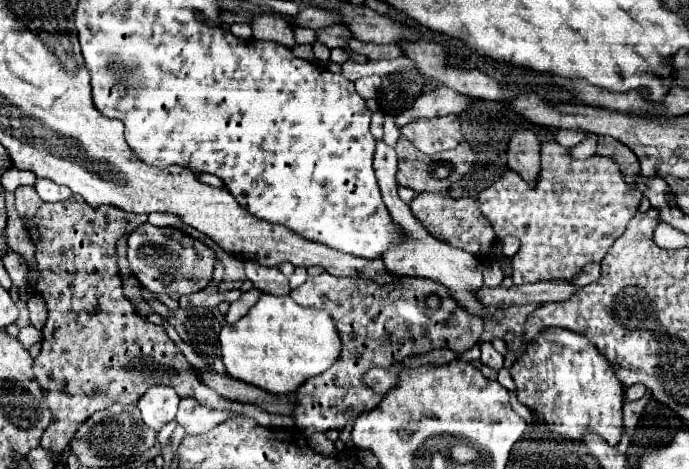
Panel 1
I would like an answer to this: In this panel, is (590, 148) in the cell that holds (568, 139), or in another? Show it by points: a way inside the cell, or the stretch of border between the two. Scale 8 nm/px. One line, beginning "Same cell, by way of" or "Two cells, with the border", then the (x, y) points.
Two cells, with the border (569, 149), (577, 146), (578, 144), (581, 144), (581, 142), (583, 142), (583, 140), (587, 138), (588, 133)

